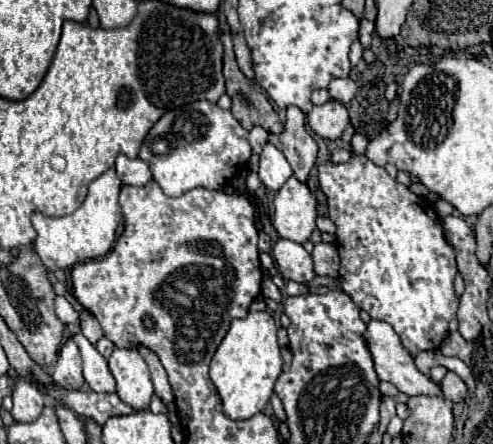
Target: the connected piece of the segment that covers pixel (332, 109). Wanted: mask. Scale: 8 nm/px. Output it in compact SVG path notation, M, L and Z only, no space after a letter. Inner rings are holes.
M329 100L321 106L313 106L313 110L307 114L307 120L315 134L319 134L321 138L337 140L349 124L349 114L341 102Z

